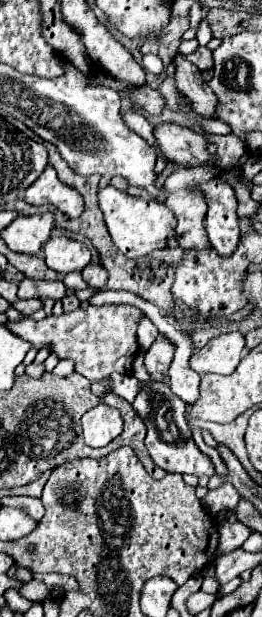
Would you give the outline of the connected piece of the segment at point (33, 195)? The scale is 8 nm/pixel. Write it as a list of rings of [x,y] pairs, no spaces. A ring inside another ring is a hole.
[[[46,167],[40,179],[24,191],[24,201],[30,205],[50,203],[64,215],[68,215],[68,219],[76,219],[84,211],[84,201],[80,193],[76,193],[76,189],[64,187],[52,167]]]

